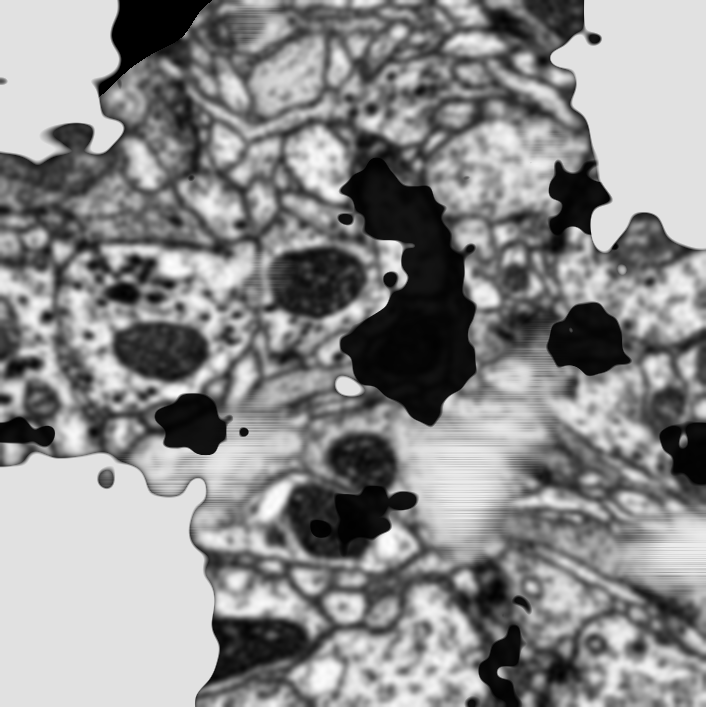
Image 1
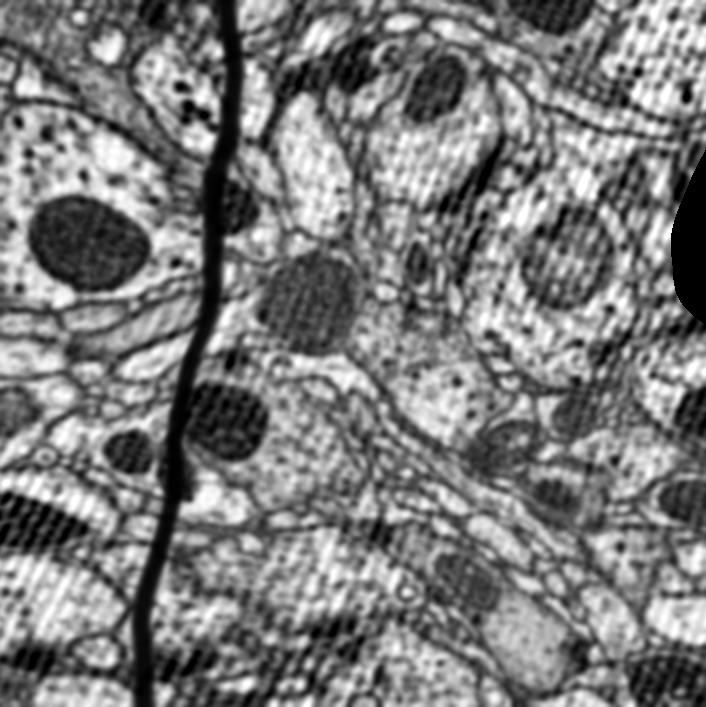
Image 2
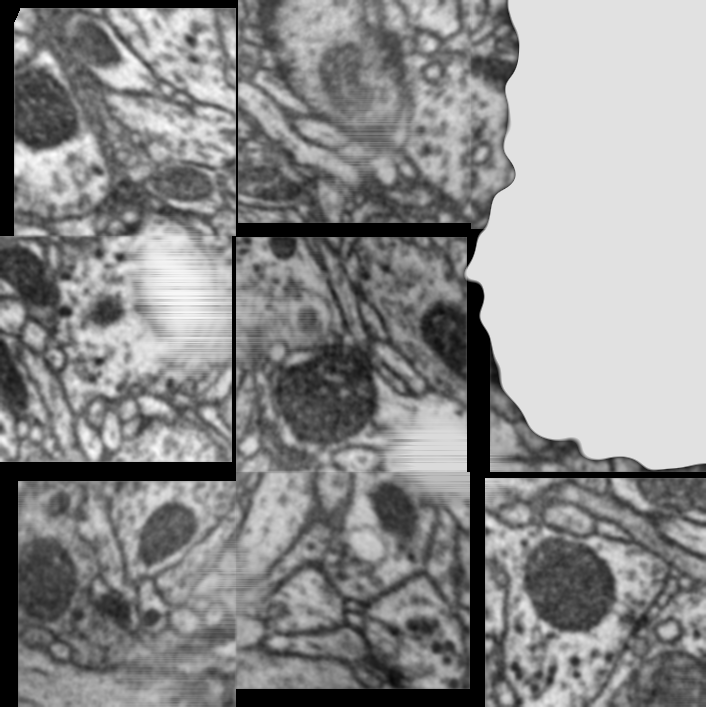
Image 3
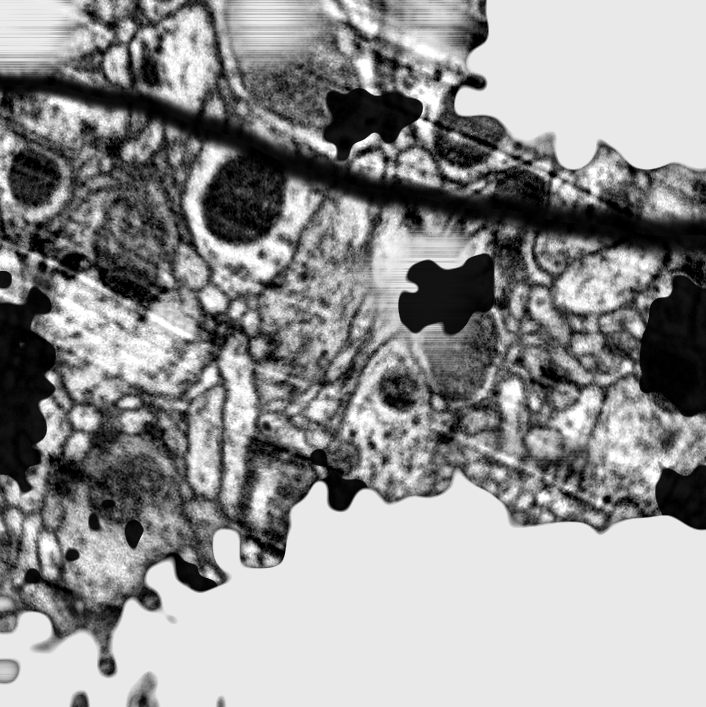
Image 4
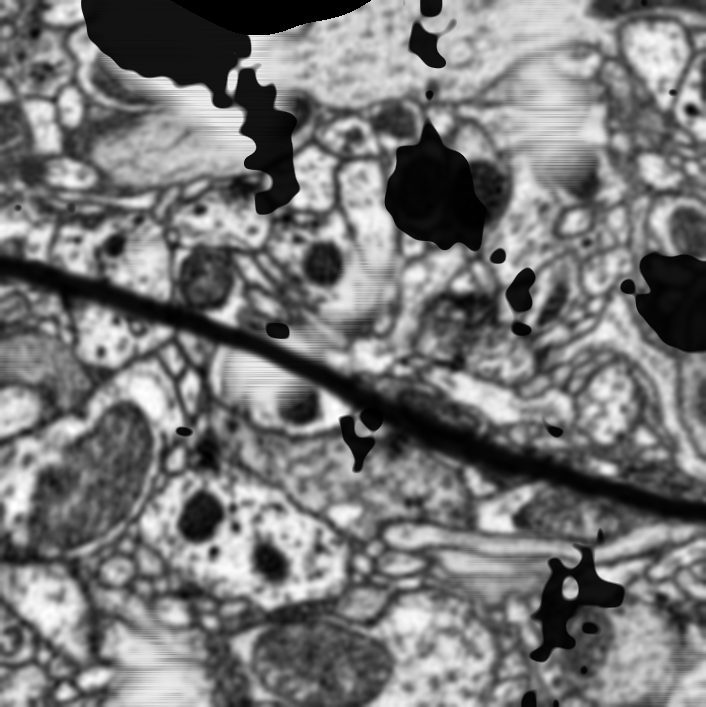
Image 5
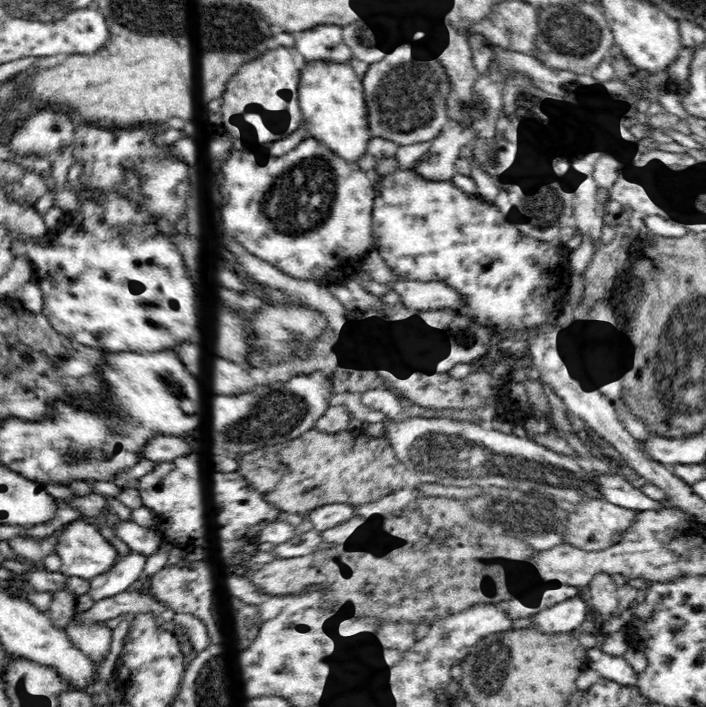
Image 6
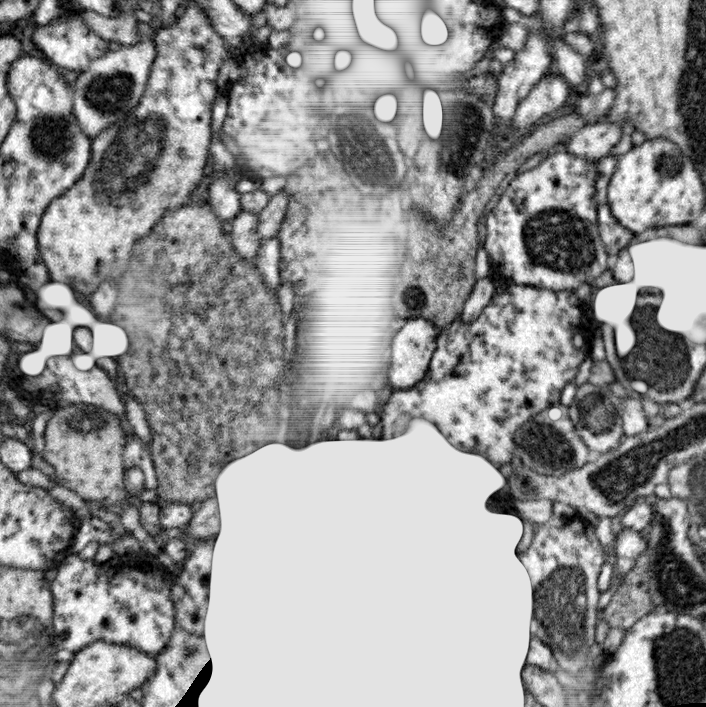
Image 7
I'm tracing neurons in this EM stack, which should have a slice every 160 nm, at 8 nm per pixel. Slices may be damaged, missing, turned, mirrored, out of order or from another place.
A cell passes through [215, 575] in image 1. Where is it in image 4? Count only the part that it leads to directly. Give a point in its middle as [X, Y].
[170, 65]

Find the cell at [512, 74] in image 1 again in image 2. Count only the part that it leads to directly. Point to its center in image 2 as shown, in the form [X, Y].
[517, 111]

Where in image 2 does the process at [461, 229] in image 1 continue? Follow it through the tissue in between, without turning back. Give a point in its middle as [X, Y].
[396, 221]

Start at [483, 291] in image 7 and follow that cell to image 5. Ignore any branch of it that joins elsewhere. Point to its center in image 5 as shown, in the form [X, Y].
[553, 407]

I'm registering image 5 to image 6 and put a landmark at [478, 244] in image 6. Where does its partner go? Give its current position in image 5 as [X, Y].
[480, 344]

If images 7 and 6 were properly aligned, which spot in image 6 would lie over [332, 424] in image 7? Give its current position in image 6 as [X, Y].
[512, 435]

